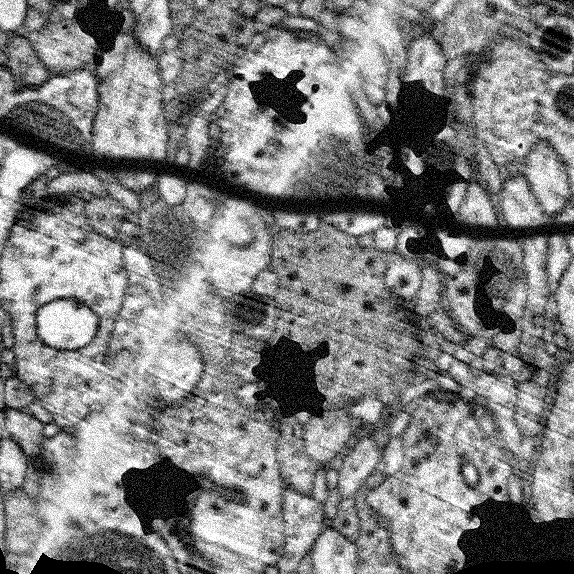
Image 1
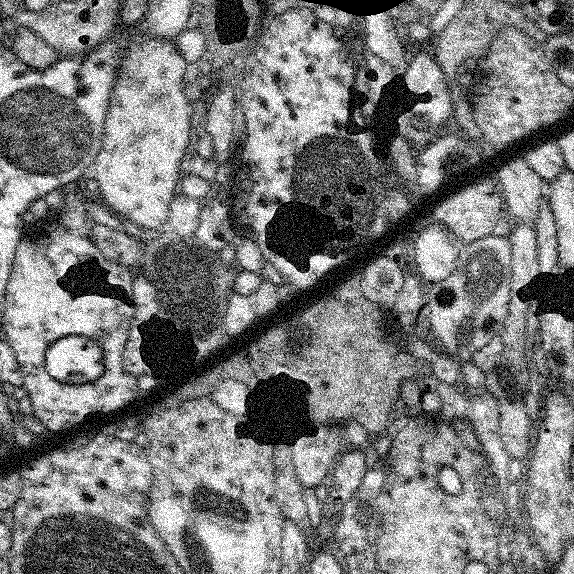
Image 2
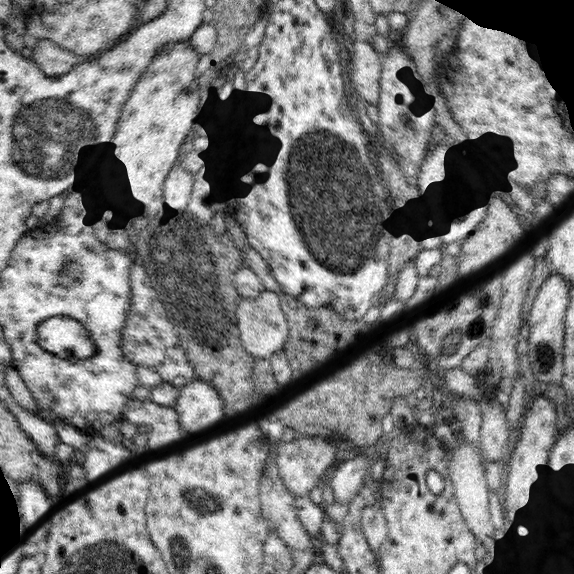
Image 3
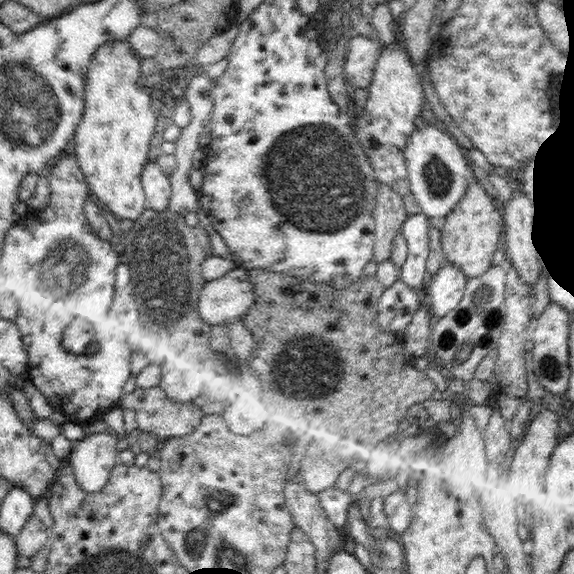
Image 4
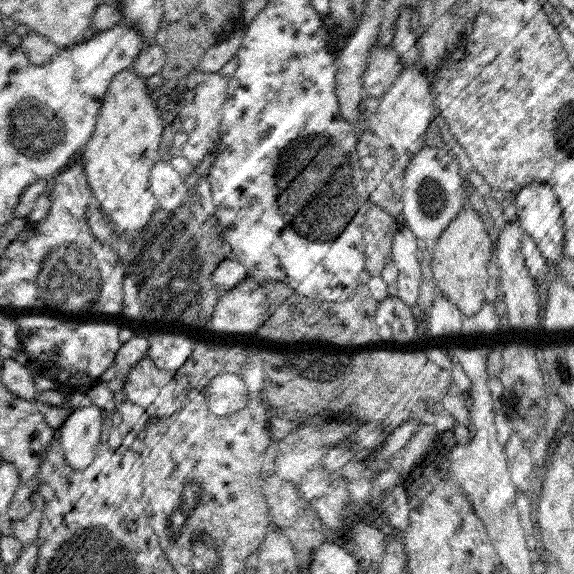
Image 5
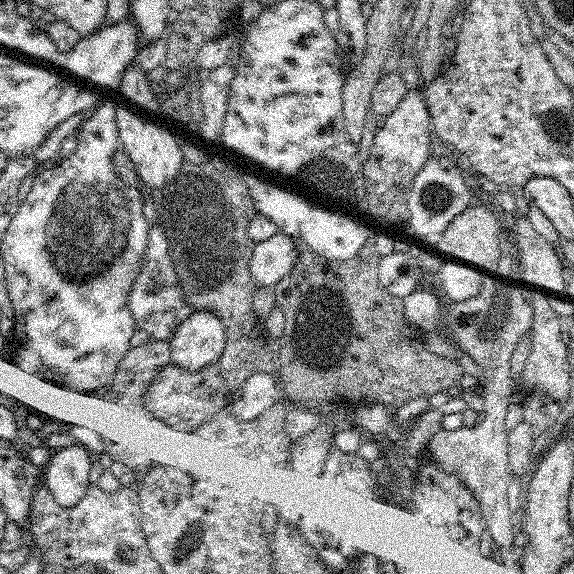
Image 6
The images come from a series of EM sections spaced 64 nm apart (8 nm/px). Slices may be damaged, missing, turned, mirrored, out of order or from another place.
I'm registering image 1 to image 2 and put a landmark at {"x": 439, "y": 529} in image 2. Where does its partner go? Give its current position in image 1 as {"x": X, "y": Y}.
{"x": 452, "y": 512}

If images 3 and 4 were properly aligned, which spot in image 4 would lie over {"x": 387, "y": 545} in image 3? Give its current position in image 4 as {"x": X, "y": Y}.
{"x": 408, "y": 532}

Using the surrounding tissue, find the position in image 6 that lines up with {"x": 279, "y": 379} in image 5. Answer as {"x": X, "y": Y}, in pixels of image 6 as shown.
{"x": 294, "y": 371}

